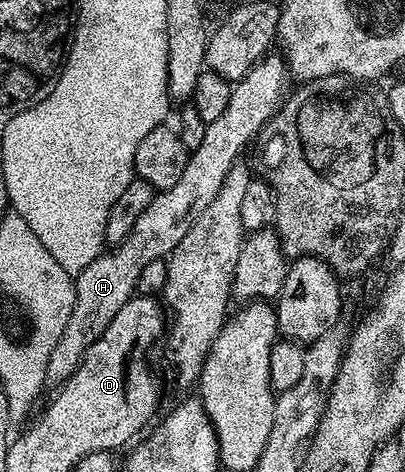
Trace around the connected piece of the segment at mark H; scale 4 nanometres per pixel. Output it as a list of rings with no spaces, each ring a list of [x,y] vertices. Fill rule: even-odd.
[[[266,54],[244,77],[233,83],[231,101],[227,101],[227,109],[217,118],[205,125],[203,145],[190,151],[187,169],[183,169],[183,177],[171,185],[171,189],[157,191],[151,205],[143,209],[131,233],[122,243],[106,250],[87,269],[83,269],[75,277],[75,305],[71,317],[63,329],[59,341],[51,351],[47,361],[46,382],[53,387],[61,386],[74,375],[87,349],[106,331],[115,314],[132,299],[137,291],[139,273],[151,261],[165,259],[187,237],[187,229],[215,201],[219,189],[223,189],[223,181],[227,181],[227,173],[242,158],[241,150],[256,137],[262,134],[261,126],[268,124],[277,114],[287,92],[290,90],[291,76],[288,66],[280,54]]]

